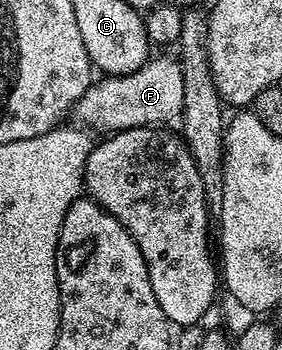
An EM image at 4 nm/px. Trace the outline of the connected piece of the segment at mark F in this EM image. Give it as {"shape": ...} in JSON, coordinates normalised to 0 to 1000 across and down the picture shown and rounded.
{"shape":[[[621,163],[528,166],[504,191],[454,217],[372,217],[305,254],[262,300],[255,323],[312,369],[369,374],[365,383],[461,369],[553,363],[628,343],[645,323],[652,289],[652,220],[645,183]]]}

